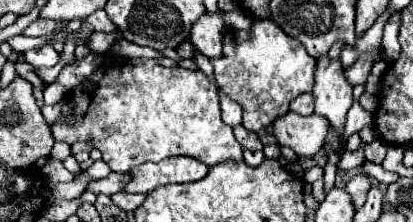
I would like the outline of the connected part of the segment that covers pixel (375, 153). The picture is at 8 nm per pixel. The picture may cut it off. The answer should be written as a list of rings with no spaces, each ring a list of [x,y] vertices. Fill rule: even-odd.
[[[376,139],[376,141],[372,141],[372,143],[366,147],[366,159],[376,159],[376,163],[382,163],[382,159],[384,159],[384,155],[386,155],[386,149],[388,149],[388,145],[386,145],[384,141]]]

